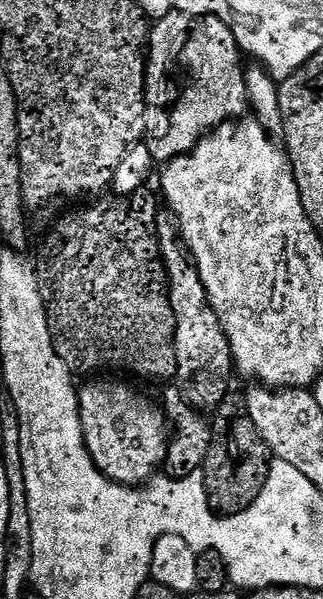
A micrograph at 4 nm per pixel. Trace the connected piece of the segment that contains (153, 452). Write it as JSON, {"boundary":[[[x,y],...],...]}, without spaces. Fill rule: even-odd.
{"boundary":[[[97,379],[94,385],[82,384],[79,389],[79,415],[83,423],[83,435],[85,436],[85,446],[91,455],[91,459],[95,463],[95,467],[104,477],[110,477],[113,481],[118,481],[121,485],[128,485],[130,487],[140,486],[142,483],[148,482],[164,466],[165,456],[169,450],[169,439],[171,436],[171,425],[165,416],[165,410],[160,404],[157,405],[149,397],[144,397],[141,393],[136,393],[129,385],[120,385],[117,381],[101,381],[105,379]]]}

